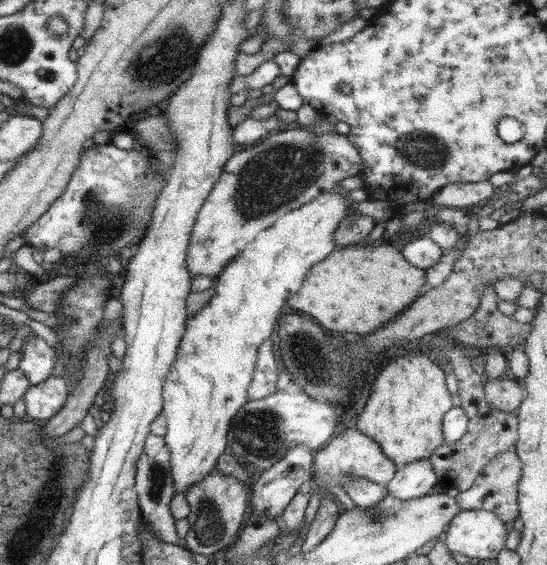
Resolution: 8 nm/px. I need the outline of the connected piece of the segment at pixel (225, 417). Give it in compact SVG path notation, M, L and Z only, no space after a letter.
M336 188L317 199L294 209L250 241L244 251L238 253L215 277L215 295L195 314L186 319L185 333L177 348L175 363L163 384L163 414L166 418L167 434L163 437L171 452L172 476L176 493L185 493L190 485L205 477L217 465L219 456L227 447L227 435L231 420L247 404L249 385L257 366L258 351L269 340L283 307L301 289L310 269L321 263L336 245L332 233L337 224L353 209L342 189Z

